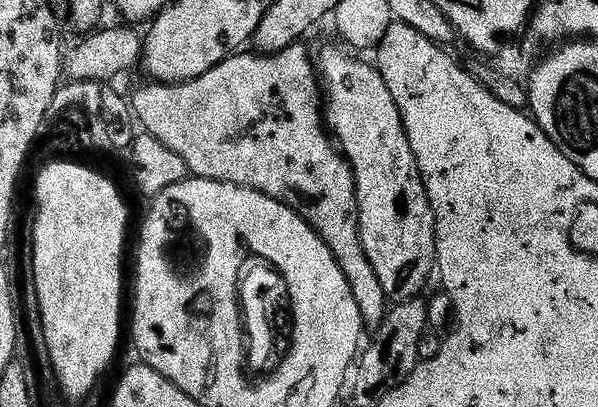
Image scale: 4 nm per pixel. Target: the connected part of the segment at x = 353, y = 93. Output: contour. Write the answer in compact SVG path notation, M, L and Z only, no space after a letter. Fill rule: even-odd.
M342 45L339 46L327 46L317 54L317 73L325 95L325 125L355 177L361 248L365 250L365 256L373 266L373 272L377 274L377 280L381 282L387 299L395 304L407 302L424 293L422 290L426 288L427 281L433 278L436 269L435 213L429 204L413 148L409 148L409 136L403 127L401 112L393 96L389 96L389 88L381 72L372 63L370 66L369 63L362 62L359 59L362 57L352 56Z

